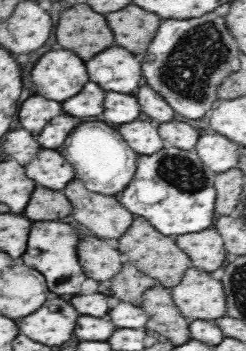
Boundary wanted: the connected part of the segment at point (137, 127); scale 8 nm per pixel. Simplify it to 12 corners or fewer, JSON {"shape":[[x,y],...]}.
{"shape":[[135,119],[117,126],[138,155],[155,153],[166,145],[156,123]]}

